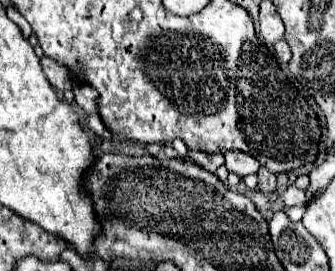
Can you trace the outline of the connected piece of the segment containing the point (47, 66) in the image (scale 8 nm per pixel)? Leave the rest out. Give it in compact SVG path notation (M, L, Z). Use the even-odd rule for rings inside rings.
M42 56L40 58L42 62L42 70L48 78L48 82L56 88L56 90L70 90L72 88L72 78L70 78L70 72L64 70L64 66L60 66L54 58L48 58L48 56Z

